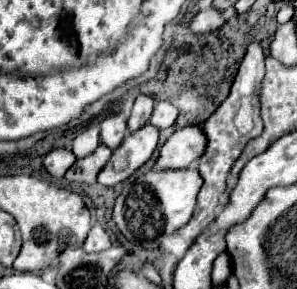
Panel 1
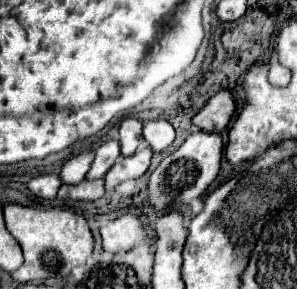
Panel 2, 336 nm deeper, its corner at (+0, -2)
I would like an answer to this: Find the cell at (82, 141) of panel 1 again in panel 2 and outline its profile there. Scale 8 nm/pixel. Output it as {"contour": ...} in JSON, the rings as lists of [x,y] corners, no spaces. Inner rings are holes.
{"contour":[[[92,152],[78,154],[78,156],[70,158],[70,160],[62,166],[62,172],[60,172],[62,184],[78,184],[78,182],[82,182],[84,176],[86,176],[86,172],[90,170],[92,160],[94,160],[94,154],[92,154]]]}

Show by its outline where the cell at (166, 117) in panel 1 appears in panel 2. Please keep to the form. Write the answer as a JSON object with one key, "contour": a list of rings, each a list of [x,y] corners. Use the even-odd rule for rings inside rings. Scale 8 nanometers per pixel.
{"contour":[[[166,120],[146,122],[144,124],[144,140],[154,152],[162,152],[174,142],[174,128]]]}

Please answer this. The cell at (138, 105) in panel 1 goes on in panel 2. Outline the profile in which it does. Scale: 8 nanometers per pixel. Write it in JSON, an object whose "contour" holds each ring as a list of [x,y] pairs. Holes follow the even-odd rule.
{"contour":[[[124,118],[120,124],[120,150],[122,156],[134,154],[142,146],[142,122],[138,118]]]}

